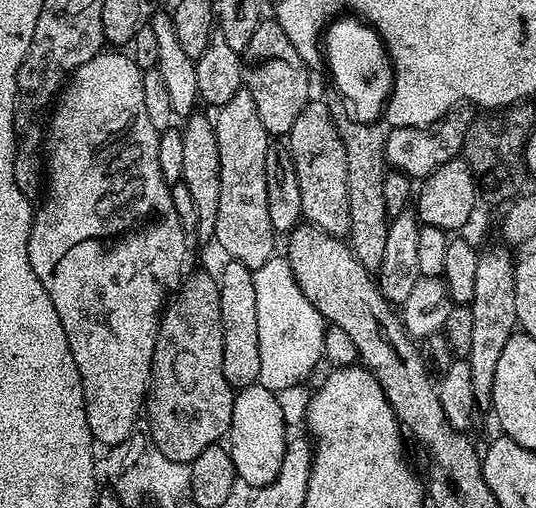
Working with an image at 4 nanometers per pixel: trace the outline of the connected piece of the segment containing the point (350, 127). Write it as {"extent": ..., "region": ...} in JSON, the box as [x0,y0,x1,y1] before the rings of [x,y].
{"extent":[329,101,390,274],"region":[[[331,101],[329,107],[333,123],[336,124],[337,135],[344,144],[344,152],[347,157],[348,206],[351,223],[346,236],[357,262],[374,274],[383,263],[387,228],[390,221],[384,201],[384,176],[388,172],[386,164],[387,131],[379,123],[361,123],[354,119],[345,105],[339,101],[336,102]]]}

